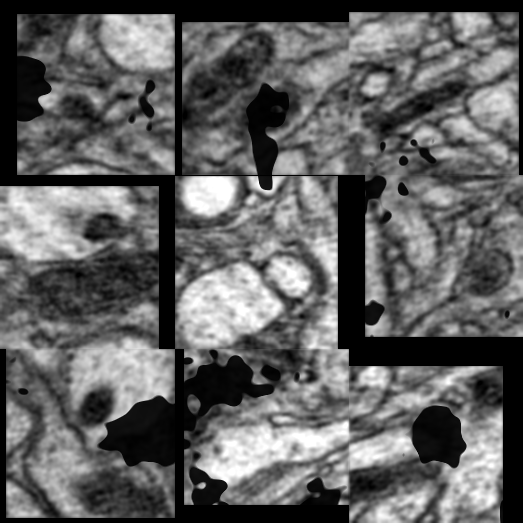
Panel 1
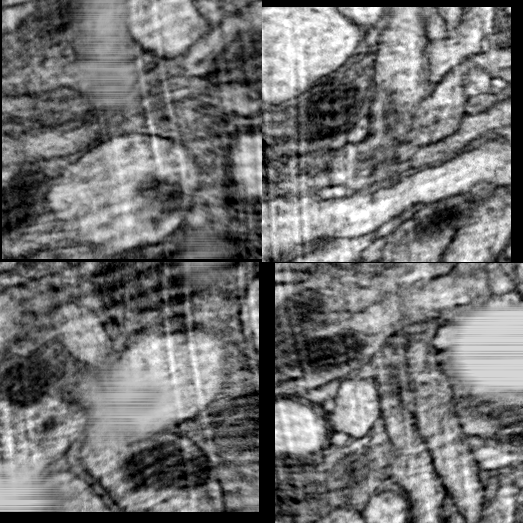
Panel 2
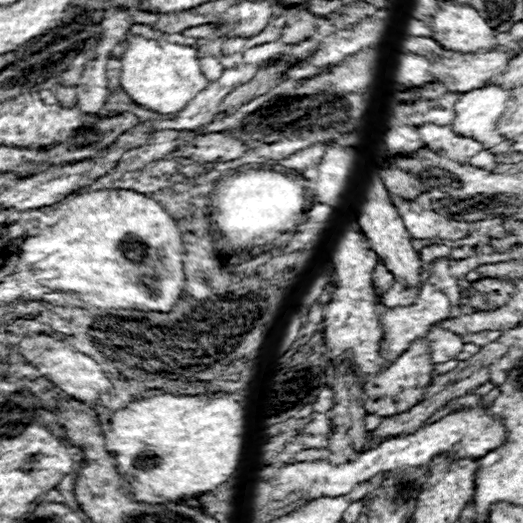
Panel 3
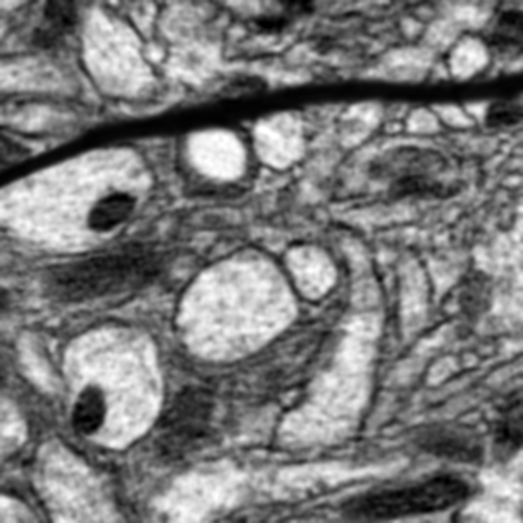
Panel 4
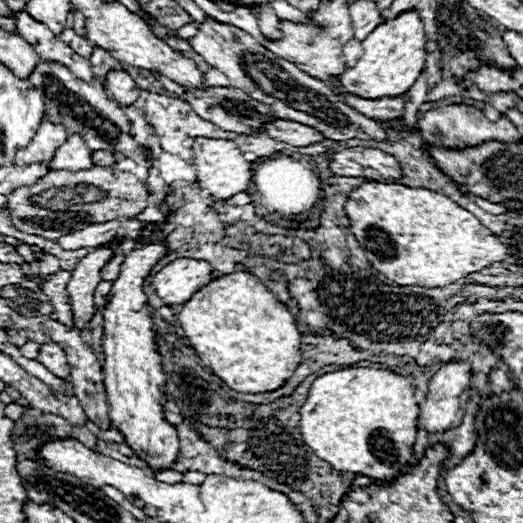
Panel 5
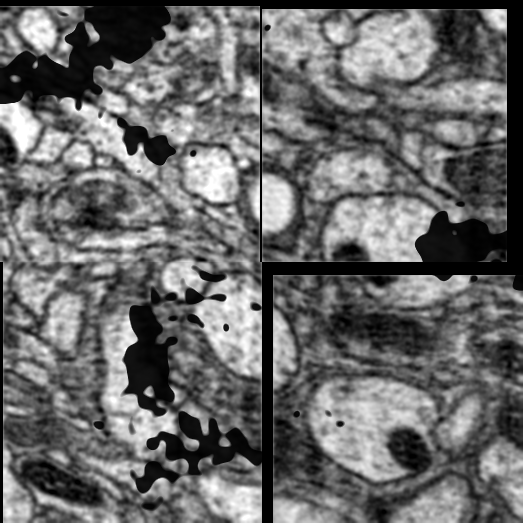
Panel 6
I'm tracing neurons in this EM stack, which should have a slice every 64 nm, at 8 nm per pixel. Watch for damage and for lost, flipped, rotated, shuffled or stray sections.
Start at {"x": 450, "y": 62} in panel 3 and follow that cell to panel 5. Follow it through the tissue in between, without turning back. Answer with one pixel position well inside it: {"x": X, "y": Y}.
{"x": 11, "y": 49}

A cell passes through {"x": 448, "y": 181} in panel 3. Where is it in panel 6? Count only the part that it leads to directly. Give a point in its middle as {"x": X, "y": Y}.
{"x": 107, "y": 200}

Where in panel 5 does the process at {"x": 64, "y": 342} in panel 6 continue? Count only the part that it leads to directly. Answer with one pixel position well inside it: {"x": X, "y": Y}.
{"x": 86, "y": 277}

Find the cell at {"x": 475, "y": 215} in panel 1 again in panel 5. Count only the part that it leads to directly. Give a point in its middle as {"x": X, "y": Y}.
{"x": 26, "y": 252}

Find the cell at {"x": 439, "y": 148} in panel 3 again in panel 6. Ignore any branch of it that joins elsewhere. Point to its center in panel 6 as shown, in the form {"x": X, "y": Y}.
{"x": 48, "y": 151}

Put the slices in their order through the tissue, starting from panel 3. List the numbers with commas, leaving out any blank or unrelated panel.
3, 2, 1, 5, 4, 6

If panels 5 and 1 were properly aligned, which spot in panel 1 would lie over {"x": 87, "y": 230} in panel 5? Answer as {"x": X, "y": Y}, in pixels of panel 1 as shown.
{"x": 426, "y": 185}

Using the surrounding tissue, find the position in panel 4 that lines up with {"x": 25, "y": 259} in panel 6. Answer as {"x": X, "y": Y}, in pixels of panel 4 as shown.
{"x": 458, "y": 227}

